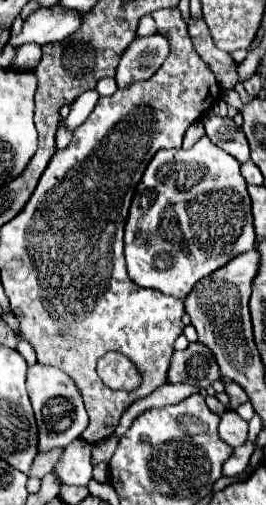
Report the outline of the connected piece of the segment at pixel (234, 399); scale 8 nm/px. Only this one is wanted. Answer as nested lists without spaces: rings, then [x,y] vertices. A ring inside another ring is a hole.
[[[226,383],[226,393],[230,395],[230,403],[232,403],[232,409],[236,409],[238,405],[242,403],[248,403],[250,397],[246,397],[246,391],[242,387],[238,387],[236,383]]]

